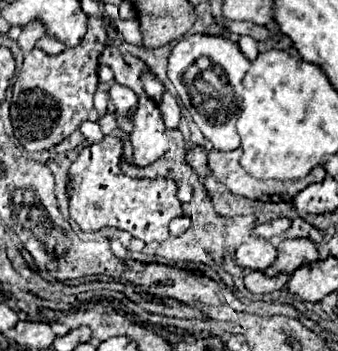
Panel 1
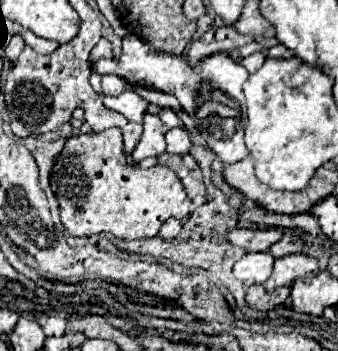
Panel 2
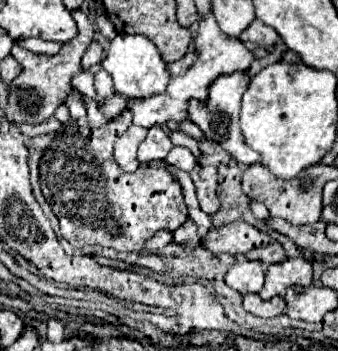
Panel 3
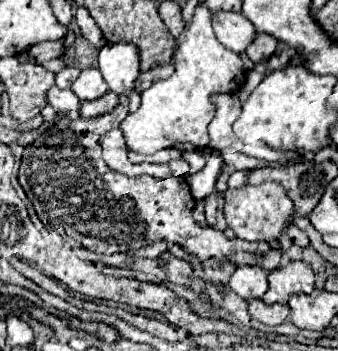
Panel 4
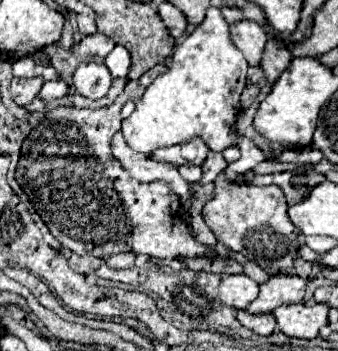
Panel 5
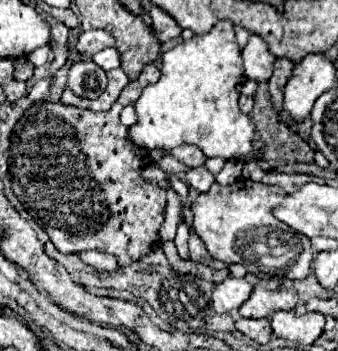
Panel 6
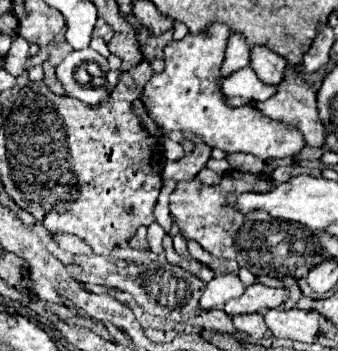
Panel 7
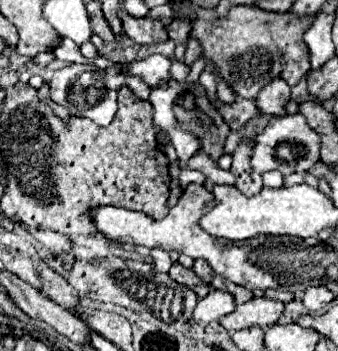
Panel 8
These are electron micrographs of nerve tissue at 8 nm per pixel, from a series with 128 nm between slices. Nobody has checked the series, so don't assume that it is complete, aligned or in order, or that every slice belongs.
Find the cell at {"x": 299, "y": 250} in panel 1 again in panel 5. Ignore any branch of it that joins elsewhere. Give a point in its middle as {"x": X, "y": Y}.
{"x": 279, "y": 290}

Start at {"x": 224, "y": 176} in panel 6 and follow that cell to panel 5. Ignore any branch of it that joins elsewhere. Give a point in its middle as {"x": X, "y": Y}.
{"x": 251, "y": 156}

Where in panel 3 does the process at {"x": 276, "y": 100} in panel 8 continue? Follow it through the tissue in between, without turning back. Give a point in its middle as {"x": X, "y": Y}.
{"x": 233, "y": 15}

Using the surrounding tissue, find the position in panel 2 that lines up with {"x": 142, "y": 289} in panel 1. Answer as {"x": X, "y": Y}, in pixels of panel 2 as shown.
{"x": 138, "y": 281}

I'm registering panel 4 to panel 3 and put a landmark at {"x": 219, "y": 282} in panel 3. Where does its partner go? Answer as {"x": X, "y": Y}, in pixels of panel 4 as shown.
{"x": 226, "y": 279}

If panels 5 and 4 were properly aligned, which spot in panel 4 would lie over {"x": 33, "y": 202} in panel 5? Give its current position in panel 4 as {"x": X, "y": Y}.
{"x": 26, "y": 205}

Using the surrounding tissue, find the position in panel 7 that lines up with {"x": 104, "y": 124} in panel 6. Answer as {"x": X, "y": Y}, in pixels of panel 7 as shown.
{"x": 103, "y": 114}

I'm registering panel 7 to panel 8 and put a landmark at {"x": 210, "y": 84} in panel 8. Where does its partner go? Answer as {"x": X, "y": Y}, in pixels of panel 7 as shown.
{"x": 209, "y": 74}

